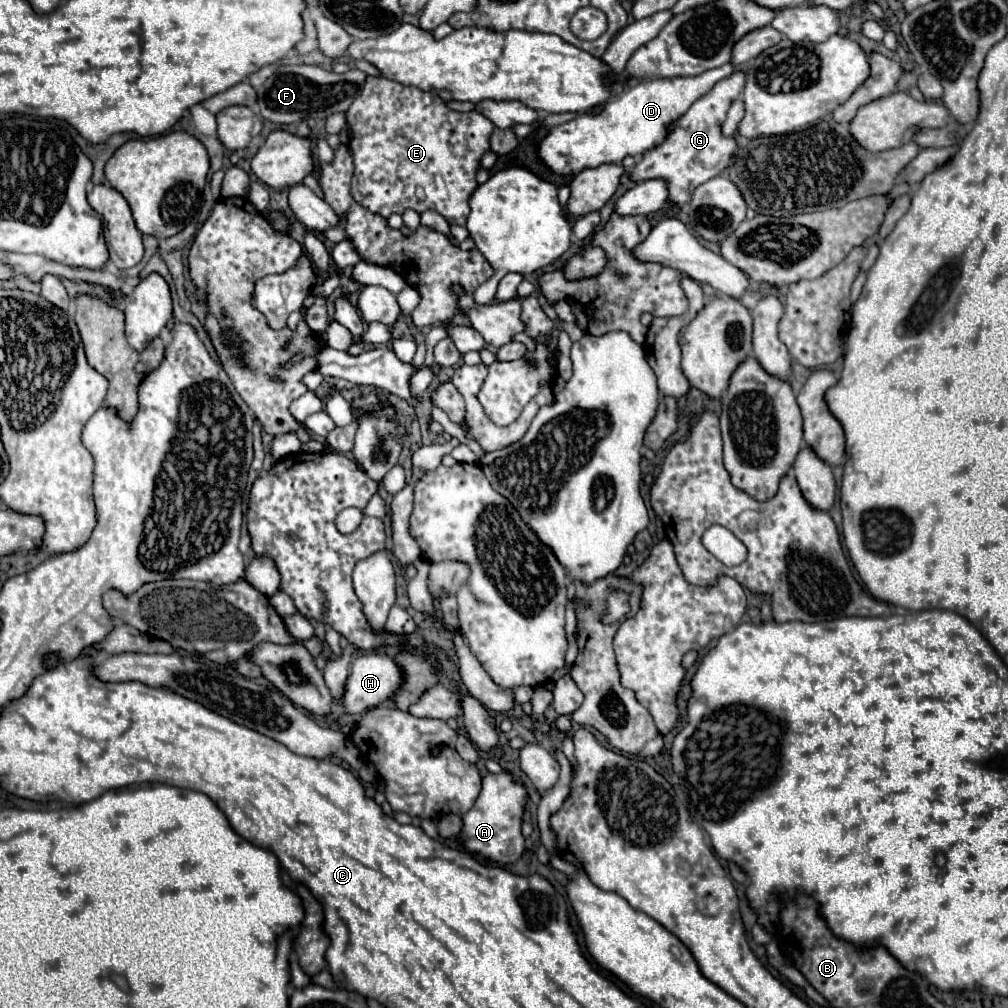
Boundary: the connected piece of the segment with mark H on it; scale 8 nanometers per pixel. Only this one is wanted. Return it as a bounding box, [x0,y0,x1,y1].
[340,654,400,714]

